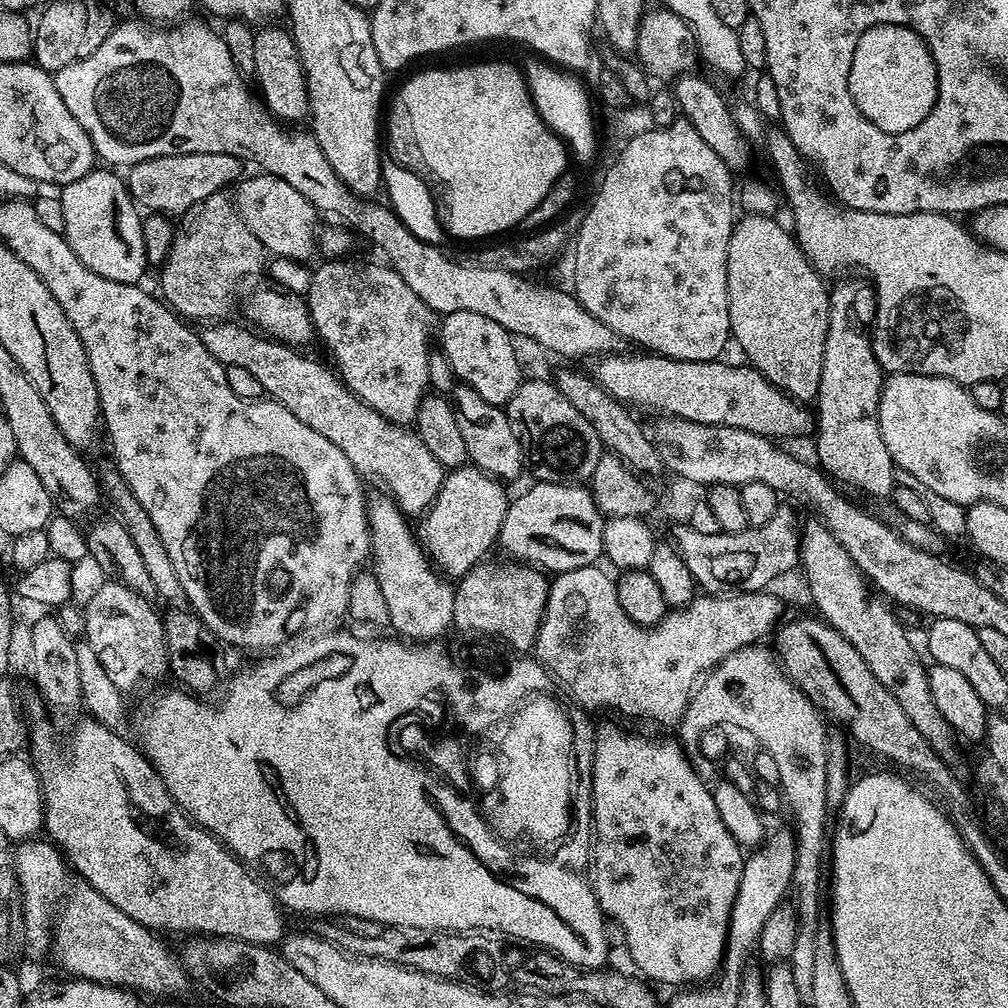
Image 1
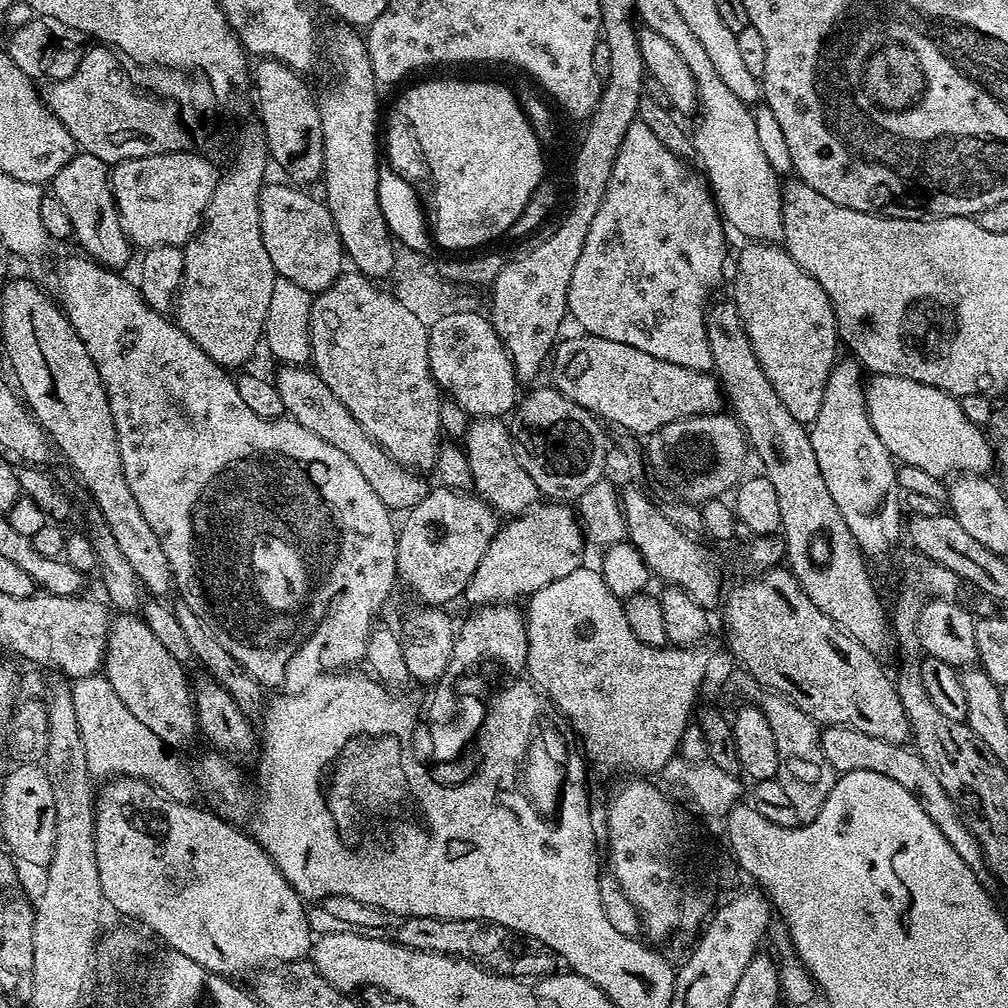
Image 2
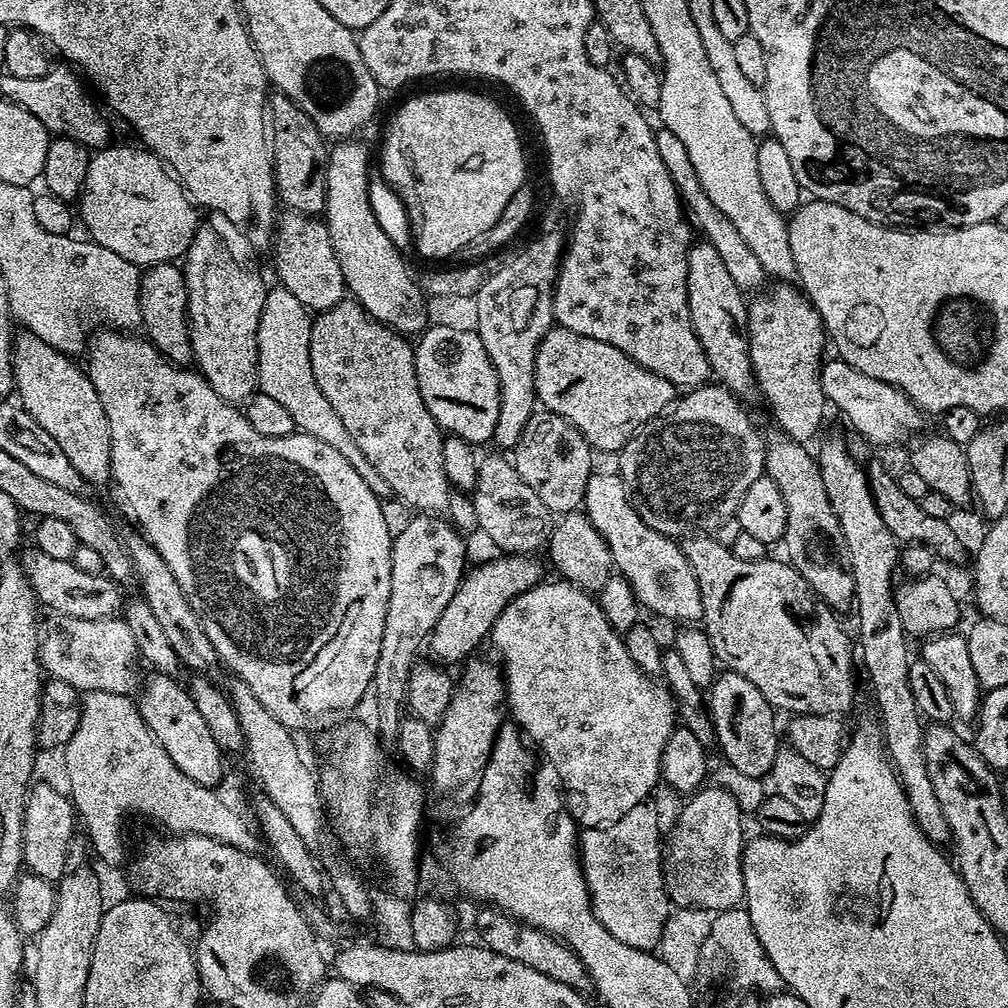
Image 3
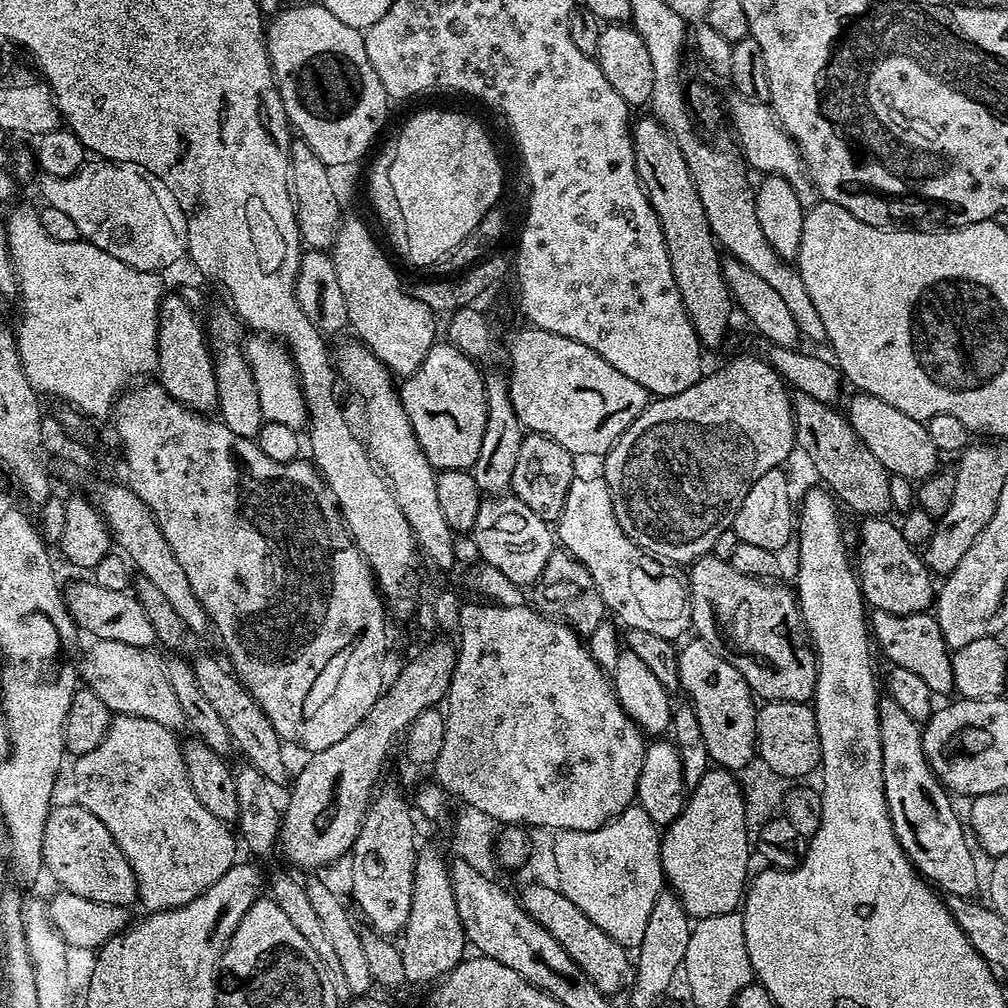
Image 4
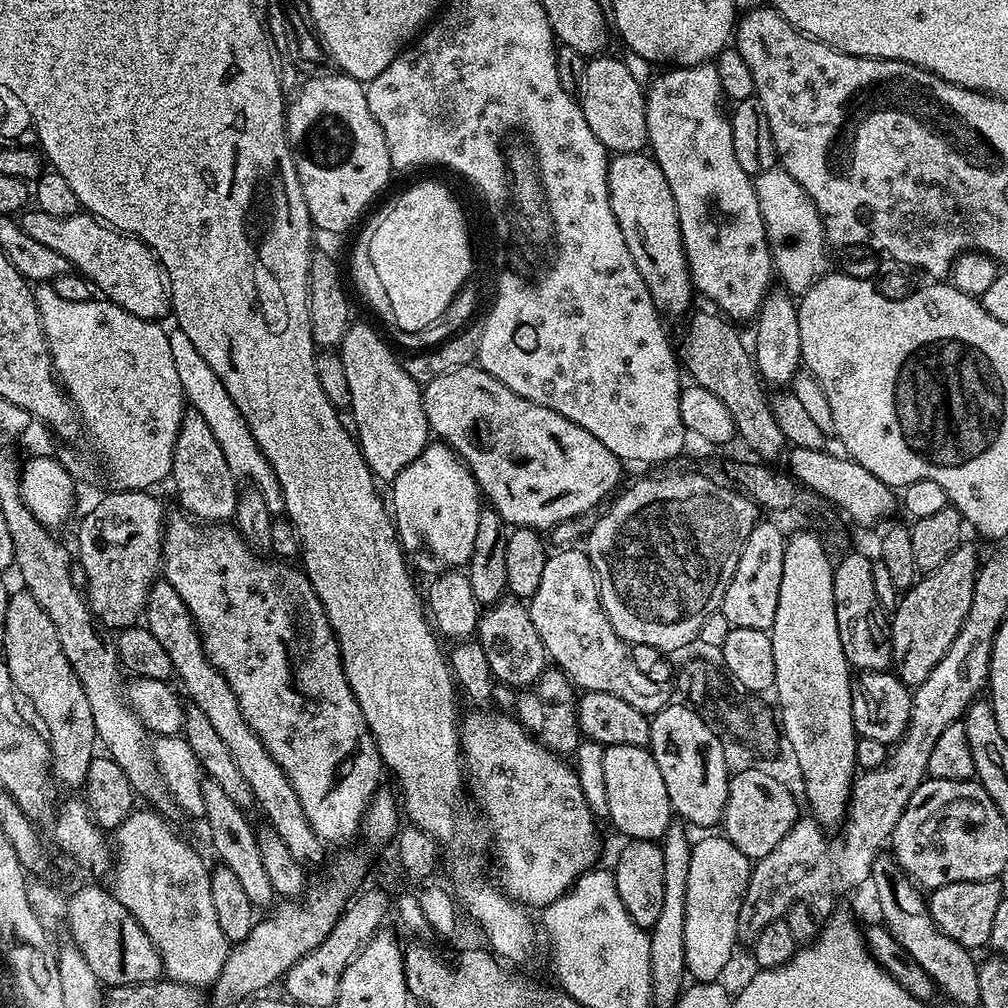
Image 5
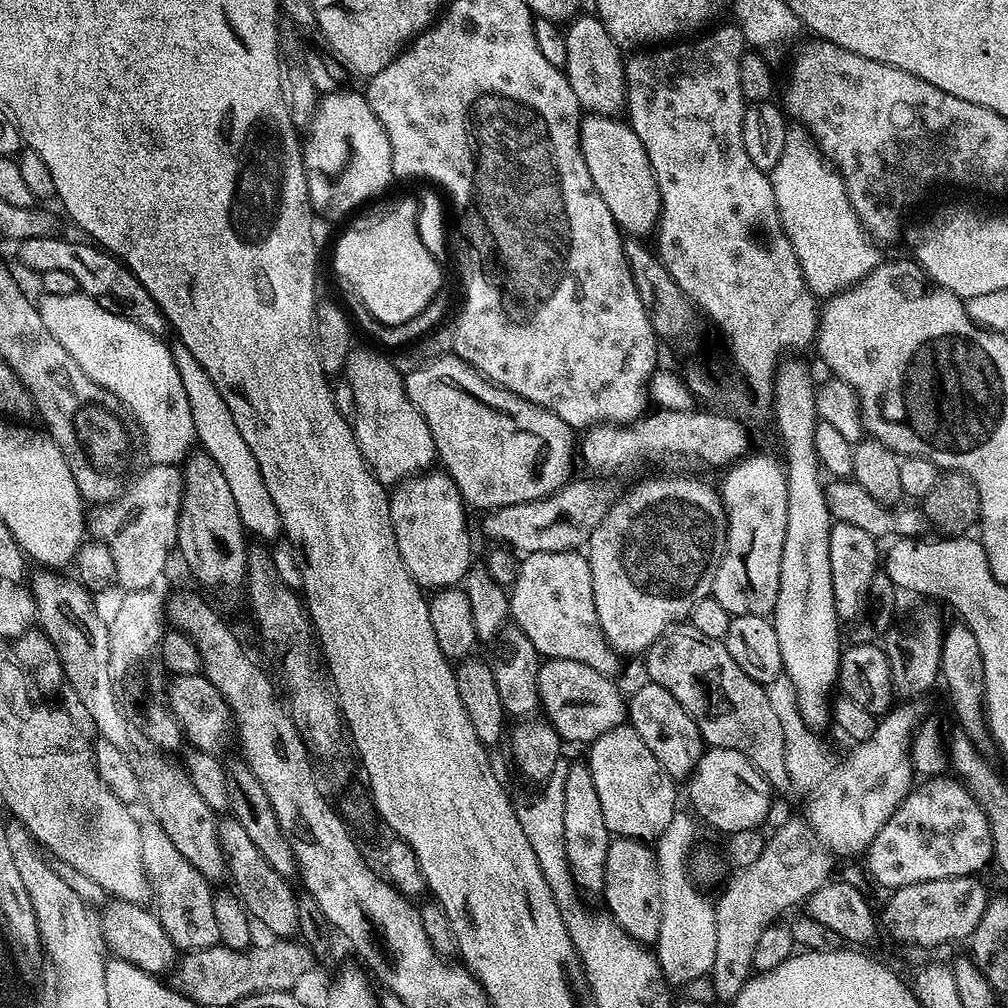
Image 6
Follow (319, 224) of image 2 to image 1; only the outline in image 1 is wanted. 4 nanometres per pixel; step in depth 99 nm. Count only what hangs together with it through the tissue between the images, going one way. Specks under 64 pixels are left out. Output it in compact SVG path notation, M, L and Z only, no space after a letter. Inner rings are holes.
M267 174L255 175L241 179L234 188L236 209L242 222L246 222L246 226L250 226L254 238L258 238L258 242L262 242L265 253L282 259L310 261L308 259L314 254L317 255L318 252L316 207L302 194L298 194L298 190L294 190L294 186L290 186L290 182Z

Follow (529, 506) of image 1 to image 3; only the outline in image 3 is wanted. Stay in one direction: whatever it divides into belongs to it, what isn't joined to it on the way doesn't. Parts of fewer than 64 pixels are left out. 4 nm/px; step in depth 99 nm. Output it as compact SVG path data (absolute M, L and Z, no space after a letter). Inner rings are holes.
M500 554L497 557L480 565L477 563L469 569L454 597L437 618L428 637L428 647L437 659L452 663L475 643L485 641L493 621L500 616L506 605L518 594L539 583L543 577L539 564L532 560L534 558L524 554Z

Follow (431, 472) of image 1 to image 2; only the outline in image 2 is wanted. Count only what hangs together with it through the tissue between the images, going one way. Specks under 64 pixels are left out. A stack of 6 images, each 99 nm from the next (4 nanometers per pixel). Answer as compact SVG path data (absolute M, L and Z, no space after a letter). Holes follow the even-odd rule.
M290 364L280 369L282 369L281 372L274 376L274 383L278 395L282 397L285 413L296 420L298 426L306 426L310 434L318 434L322 442L330 442L330 446L342 450L342 454L346 454L346 458L350 458L350 462L354 462L354 466L362 470L362 478L370 482L374 494L378 494L378 498L382 498L382 502L390 510L397 510L396 508L407 510L418 502L422 502L422 498L430 490L430 484L419 480L416 477L419 475L415 471L405 468L396 460L391 460L371 440L366 430L362 430L362 426L358 424L358 418L354 418L354 414L350 414L350 410L346 410L346 406L342 406L338 398L334 398L330 386L322 382L318 373L311 367L298 364Z

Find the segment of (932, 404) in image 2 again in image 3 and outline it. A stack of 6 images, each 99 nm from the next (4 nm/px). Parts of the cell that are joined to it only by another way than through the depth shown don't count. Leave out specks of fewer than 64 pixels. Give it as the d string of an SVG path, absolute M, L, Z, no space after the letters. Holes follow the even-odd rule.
M825 359L820 366L820 386L824 391L824 399L852 423L853 430L862 439L872 444L892 444L899 436L919 426L922 412L900 387L870 378L870 374L854 370L854 366L842 359L831 359Z

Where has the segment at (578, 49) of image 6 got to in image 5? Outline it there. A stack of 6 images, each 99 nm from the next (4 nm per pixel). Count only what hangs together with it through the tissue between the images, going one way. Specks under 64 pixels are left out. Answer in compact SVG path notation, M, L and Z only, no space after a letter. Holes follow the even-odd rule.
M597 54L585 63L584 77L580 79L578 103L584 112L590 130L602 142L609 153L644 152L648 143L645 89L640 88L636 76L620 60L609 54Z

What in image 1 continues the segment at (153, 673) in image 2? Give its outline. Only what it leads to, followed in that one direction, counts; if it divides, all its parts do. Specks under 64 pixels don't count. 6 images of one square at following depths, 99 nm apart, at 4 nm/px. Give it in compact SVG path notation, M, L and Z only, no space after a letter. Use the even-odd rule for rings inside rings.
M104 582L84 608L83 639L102 662L110 682L122 694L129 694L139 684L156 680L169 671L167 642L164 640L164 621L151 601L119 582Z

